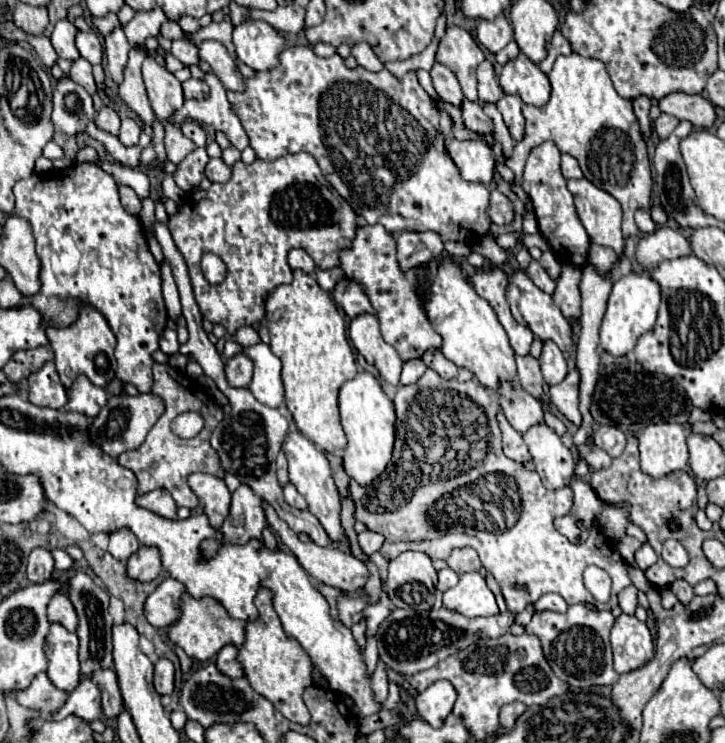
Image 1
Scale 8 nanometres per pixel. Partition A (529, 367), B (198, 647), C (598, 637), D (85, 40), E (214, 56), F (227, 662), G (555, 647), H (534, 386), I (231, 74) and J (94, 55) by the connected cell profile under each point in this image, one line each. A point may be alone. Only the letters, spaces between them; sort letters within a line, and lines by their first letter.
A H
B
C G
D J
E I
F

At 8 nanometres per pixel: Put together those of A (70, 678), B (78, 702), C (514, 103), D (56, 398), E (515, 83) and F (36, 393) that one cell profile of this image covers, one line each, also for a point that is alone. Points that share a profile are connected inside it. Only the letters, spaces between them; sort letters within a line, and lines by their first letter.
A
B
C
D F
E

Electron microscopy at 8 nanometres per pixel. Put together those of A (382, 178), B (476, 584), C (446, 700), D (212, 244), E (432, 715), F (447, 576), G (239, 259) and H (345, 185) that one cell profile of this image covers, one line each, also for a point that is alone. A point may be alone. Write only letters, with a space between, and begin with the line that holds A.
A H
B
C E
D G
F

